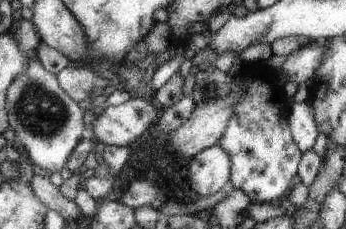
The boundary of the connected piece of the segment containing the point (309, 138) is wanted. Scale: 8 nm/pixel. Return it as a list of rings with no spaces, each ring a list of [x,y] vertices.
[[[301,101],[290,105],[289,114],[290,132],[299,150],[311,150],[318,128],[308,102]]]

